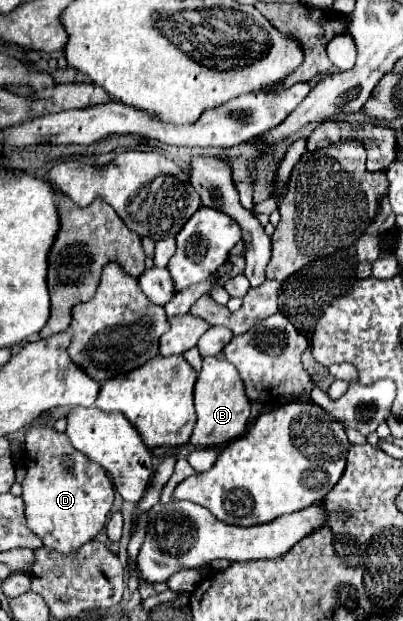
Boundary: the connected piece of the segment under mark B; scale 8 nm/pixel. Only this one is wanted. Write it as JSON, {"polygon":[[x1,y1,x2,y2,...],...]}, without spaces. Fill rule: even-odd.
{"polygon":[[205,356,203,358,203,368,197,376,195,384,195,410,197,410,197,424,191,436,191,444,199,448,209,448,209,446,221,446,237,436,243,434,249,418,249,398,243,388,243,380,223,356]]}

